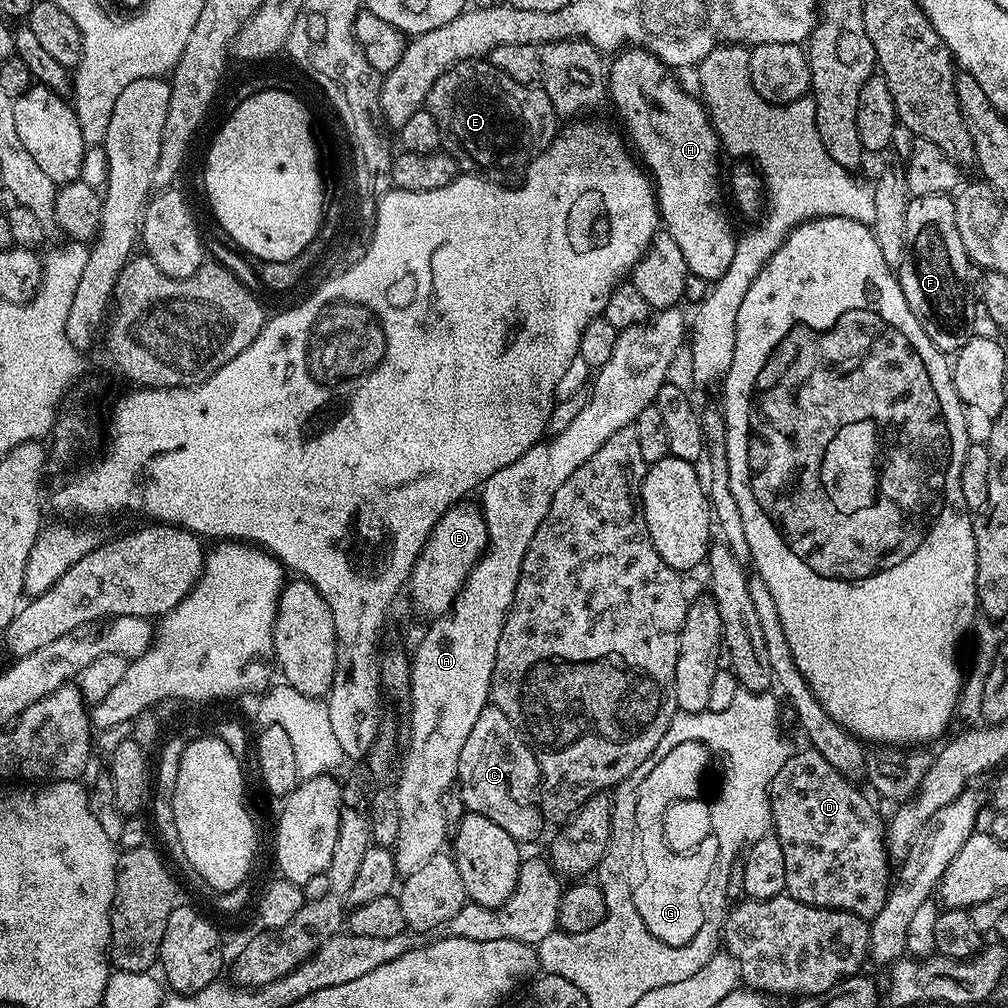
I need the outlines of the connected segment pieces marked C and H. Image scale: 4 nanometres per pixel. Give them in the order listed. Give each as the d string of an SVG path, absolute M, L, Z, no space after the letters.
M495 706L484 708L482 714L478 714L478 722L474 722L470 738L466 738L466 746L462 746L456 778L465 809L490 818L490 822L498 822L517 842L534 839L540 827L545 827L546 821L540 815L540 771L536 756L510 718Z
M628 46L611 57L610 67L606 72L606 92L610 97L610 104L612 100L617 114L624 119L623 131L639 163L650 173L656 189L656 206L660 210L663 231L668 232L674 242L678 242L689 273L714 282L722 278L722 274L726 274L734 259L738 239L737 233L732 233L732 224L720 205L720 160L716 157L716 152L721 151L720 139L716 136L716 127L712 125L708 109L695 95L687 96L672 76L675 76L673 69L657 56L644 48Z

